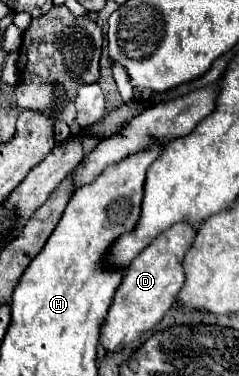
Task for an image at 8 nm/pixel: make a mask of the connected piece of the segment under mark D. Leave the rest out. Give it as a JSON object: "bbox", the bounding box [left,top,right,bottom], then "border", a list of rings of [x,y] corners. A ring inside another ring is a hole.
{"bbox":[100,222,198,350],"border":[[[188,222],[174,224],[168,228],[168,232],[156,236],[156,240],[152,240],[152,244],[148,244],[148,248],[144,248],[144,252],[140,252],[140,256],[136,256],[136,260],[132,260],[132,264],[124,270],[124,280],[102,324],[100,346],[104,350],[118,350],[120,346],[138,340],[144,330],[152,330],[154,324],[158,324],[162,316],[174,306],[178,292],[186,280],[182,260],[192,248],[196,232],[198,228]]]}

